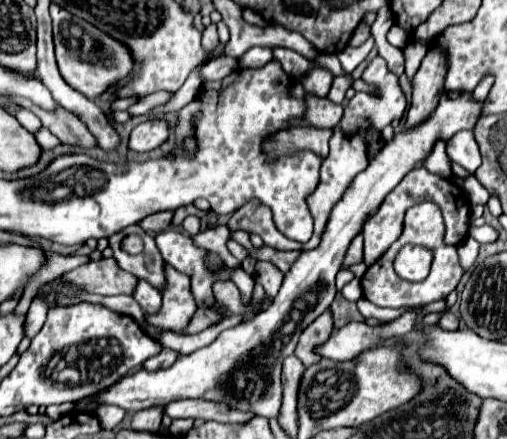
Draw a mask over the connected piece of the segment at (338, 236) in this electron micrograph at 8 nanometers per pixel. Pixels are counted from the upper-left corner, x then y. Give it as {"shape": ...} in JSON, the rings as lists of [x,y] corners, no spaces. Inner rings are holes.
{"shape":[[[445,92],[437,108],[425,122],[417,124],[415,128],[399,130],[391,142],[383,144],[383,148],[375,154],[369,166],[355,176],[343,198],[333,206],[319,246],[299,254],[299,258],[291,264],[289,272],[285,272],[281,290],[269,308],[259,312],[255,318],[231,328],[229,334],[227,330],[221,332],[209,346],[199,348],[187,356],[179,356],[169,368],[157,372],[141,370],[133,376],[119,380],[119,384],[111,386],[107,392],[101,392],[91,400],[77,402],[75,408],[83,408],[89,402],[99,400],[103,404],[121,406],[127,412],[137,412],[153,406],[165,406],[181,398],[205,398],[231,404],[231,408],[251,410],[257,416],[277,418],[283,396],[283,356],[289,356],[295,350],[299,334],[307,328],[307,324],[311,324],[331,306],[337,294],[335,274],[343,268],[343,258],[351,240],[361,232],[365,220],[381,206],[383,198],[403,180],[403,176],[427,158],[435,142],[449,140],[459,130],[471,130],[477,124],[481,110],[483,102],[477,102],[471,92]],[[245,364],[247,368],[259,366],[261,372],[249,372],[245,384],[233,384],[233,372],[241,370]]]}

